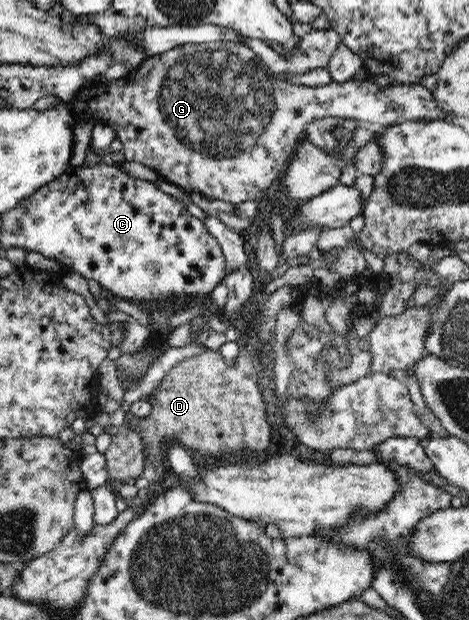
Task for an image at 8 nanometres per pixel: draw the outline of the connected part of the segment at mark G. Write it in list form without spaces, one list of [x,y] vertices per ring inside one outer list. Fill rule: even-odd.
[[[211,41],[197,44],[182,44],[174,49],[153,55],[144,60],[139,67],[136,67],[127,74],[125,80],[111,80],[106,83],[92,84],[91,86],[82,87],[81,90],[69,101],[71,109],[74,109],[75,117],[79,121],[84,121],[88,127],[101,122],[107,123],[115,132],[118,141],[122,142],[124,157],[127,161],[136,161],[136,163],[144,164],[155,172],[162,179],[170,182],[179,188],[183,188],[188,192],[197,192],[213,201],[224,201],[231,205],[244,203],[246,199],[256,200],[256,197],[262,199],[262,193],[266,194],[270,183],[278,177],[278,173],[284,169],[282,167],[288,157],[295,152],[298,143],[303,139],[304,129],[308,123],[322,119],[324,117],[343,117],[356,121],[370,121],[370,123],[380,123],[380,125],[389,126],[402,123],[403,121],[420,121],[420,120],[436,120],[452,121],[453,117],[445,115],[441,109],[435,104],[431,91],[425,86],[420,85],[393,85],[391,88],[380,87],[374,82],[373,76],[365,79],[353,79],[344,83],[336,83],[331,81],[329,84],[319,87],[308,87],[304,85],[294,84],[284,77],[275,75],[270,71],[260,59],[256,52],[249,46],[240,42],[232,41]]]

